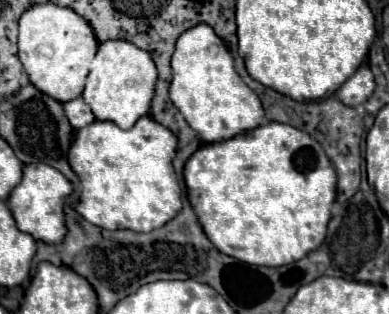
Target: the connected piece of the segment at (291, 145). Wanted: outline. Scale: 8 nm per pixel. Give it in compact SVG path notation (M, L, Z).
M268 122L226 142L204 144L186 162L184 182L188 200L208 240L222 254L250 266L284 266L316 250L326 238L330 208L336 200L336 170L324 148L310 134L280 122Z

